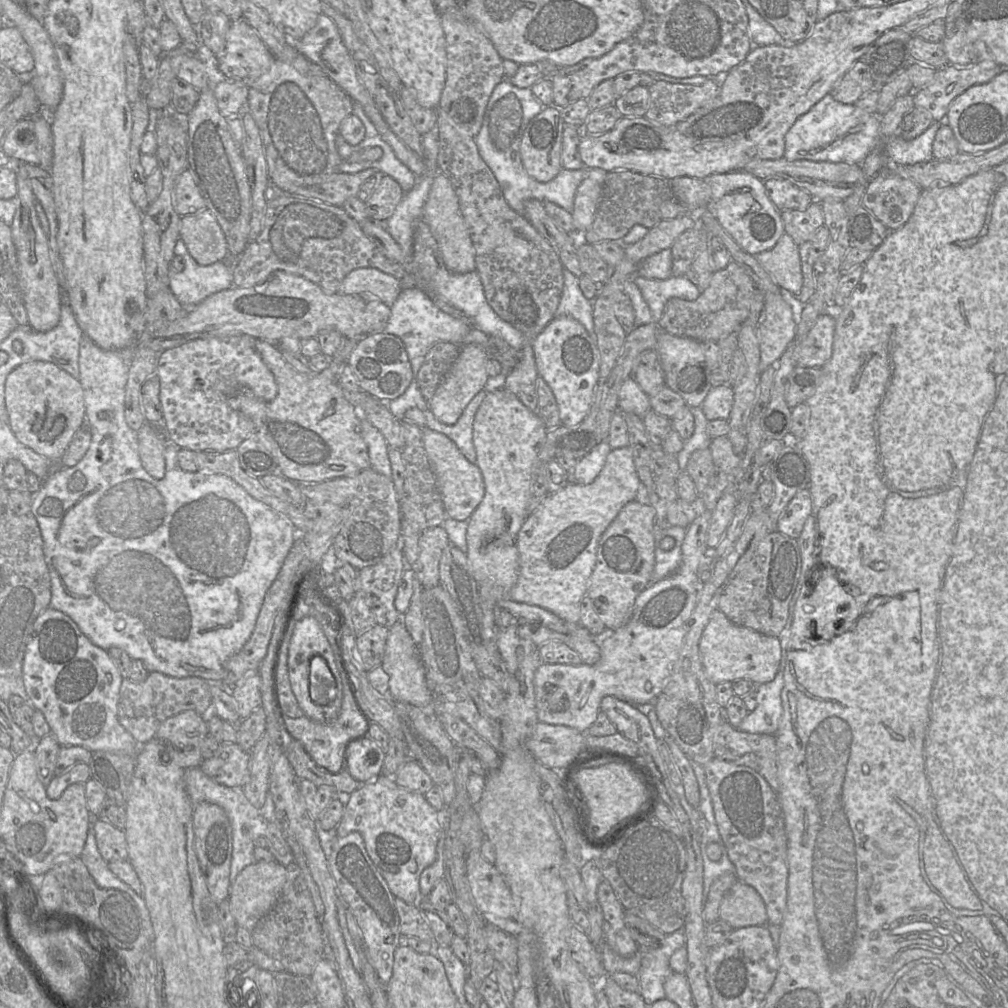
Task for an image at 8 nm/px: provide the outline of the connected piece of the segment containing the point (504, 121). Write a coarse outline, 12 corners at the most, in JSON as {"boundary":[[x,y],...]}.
{"boundary":[[494,88],[475,137],[513,210],[529,199],[572,212],[584,168],[539,182],[520,155],[545,107],[531,88]]}

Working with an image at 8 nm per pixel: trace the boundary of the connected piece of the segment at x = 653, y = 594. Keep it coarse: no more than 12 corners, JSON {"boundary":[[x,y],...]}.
{"boundary":[[711,513],[596,664],[541,664],[540,722],[586,732],[605,696],[651,707],[702,585]]}

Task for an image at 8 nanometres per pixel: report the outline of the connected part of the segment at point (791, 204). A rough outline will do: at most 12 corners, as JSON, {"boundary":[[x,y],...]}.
{"boundary":[[788,180],[763,181],[780,211],[804,210],[815,201]]}

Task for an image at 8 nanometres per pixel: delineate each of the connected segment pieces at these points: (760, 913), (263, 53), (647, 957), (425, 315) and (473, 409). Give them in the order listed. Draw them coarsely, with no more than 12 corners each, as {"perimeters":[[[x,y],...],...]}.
{"perimeters":[[[740,881],[724,895],[719,919],[734,929],[767,926],[759,893]],[[230,21],[217,67],[248,88],[276,58],[249,24]],[[683,929],[643,952],[638,993],[647,1006],[666,998],[670,958]],[[404,288],[383,332],[399,337],[414,377],[438,342],[461,344],[465,318]],[[476,394],[455,424],[447,425],[429,410],[425,428],[448,436],[475,462],[474,416],[487,396]]]}

